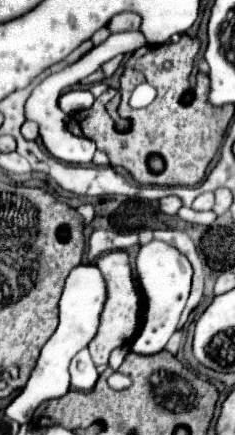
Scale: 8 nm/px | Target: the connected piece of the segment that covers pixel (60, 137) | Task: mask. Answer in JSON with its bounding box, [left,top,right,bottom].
[25,27,147,165]

